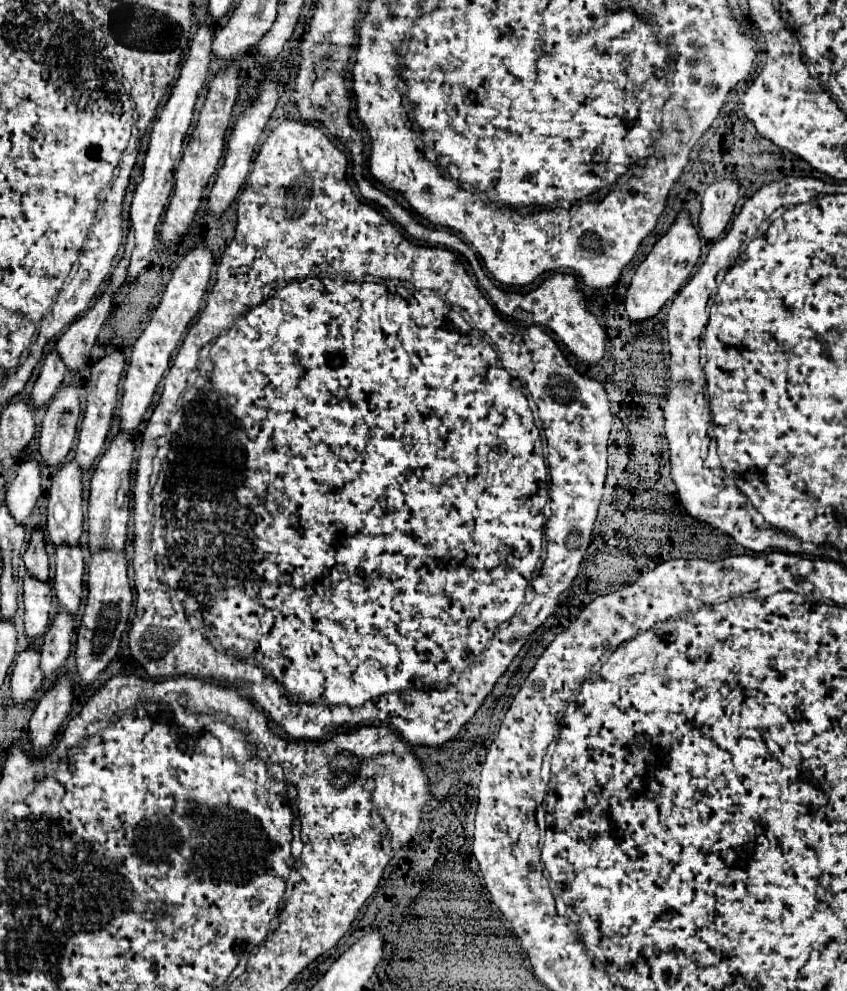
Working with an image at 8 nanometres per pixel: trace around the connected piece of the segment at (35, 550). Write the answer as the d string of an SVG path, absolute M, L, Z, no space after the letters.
M35 528L31 538L29 538L29 546L25 550L25 566L33 576L39 576L39 580L49 580L49 558L47 558L47 550L45 550L47 542L45 542L45 532L43 528Z

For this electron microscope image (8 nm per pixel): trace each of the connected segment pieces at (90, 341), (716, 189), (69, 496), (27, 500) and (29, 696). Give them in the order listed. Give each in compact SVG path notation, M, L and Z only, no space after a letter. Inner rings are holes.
M129 234L129 236L127 236L127 244L125 244L125 254L123 254L121 262L117 264L117 268L113 270L113 274L111 274L111 282L109 282L107 290L95 300L93 308L89 308L81 318L77 318L77 320L67 328L67 332L57 340L57 350L59 350L61 358L63 358L63 362L67 364L67 370L77 372L79 366L87 362L89 350L91 350L91 348L95 346L95 342L97 342L97 334L99 334L99 330L101 330L101 324L107 320L107 316L109 316L109 312L111 312L111 306L113 306L115 294L121 290L121 286L123 286L125 280L127 280L127 266L129 266L129 258L131 258L133 248L135 248L135 238L133 238L133 234Z
M725 178L707 188L699 214L699 230L705 240L715 240L723 234L733 216L737 198L739 184L735 180Z
M75 460L65 462L53 476L47 506L47 534L57 546L59 542L77 542L83 534L83 472Z
M25 456L23 462L17 466L17 476L7 490L7 506L19 524L25 524L27 516L35 508L41 496L41 462L37 458Z
M29 646L19 654L11 674L11 692L15 704L25 704L33 700L37 690L41 690L43 672L39 668L39 660L41 656L37 646Z

